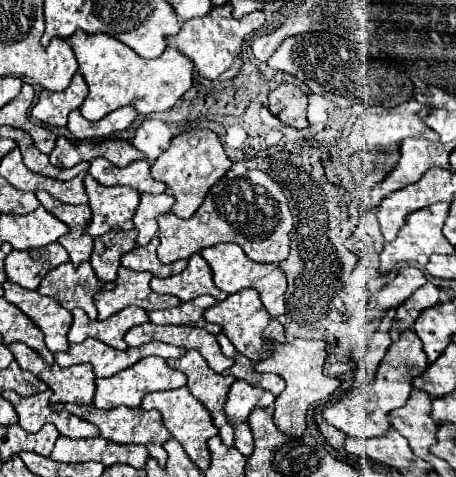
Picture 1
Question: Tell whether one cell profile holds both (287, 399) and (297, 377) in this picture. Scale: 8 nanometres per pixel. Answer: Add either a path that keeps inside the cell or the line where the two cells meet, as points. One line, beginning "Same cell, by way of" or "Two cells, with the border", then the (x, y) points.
Same cell, by way of (292, 388)

